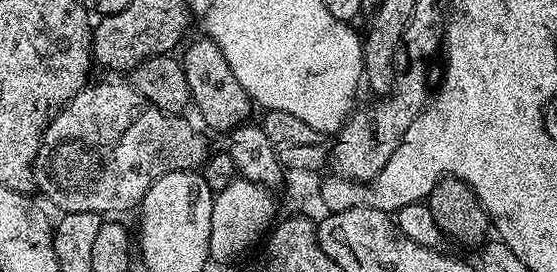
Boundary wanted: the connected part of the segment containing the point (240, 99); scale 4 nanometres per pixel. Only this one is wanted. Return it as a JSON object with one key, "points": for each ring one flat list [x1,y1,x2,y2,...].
{"points":[[202,39,193,41,191,45,188,43,182,49,184,52,181,63,189,86,191,104,213,131,230,134,252,119,253,101,241,86,241,82,237,82,229,62,225,62,225,54,221,54,221,50,211,39]]}

